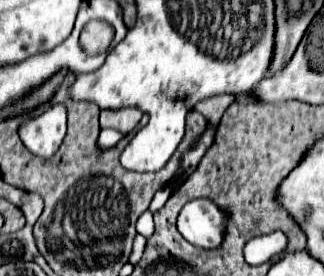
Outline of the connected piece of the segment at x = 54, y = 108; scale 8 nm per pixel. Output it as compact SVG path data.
M52 104L40 116L22 122L18 134L32 154L40 158L54 156L66 134L64 104Z

